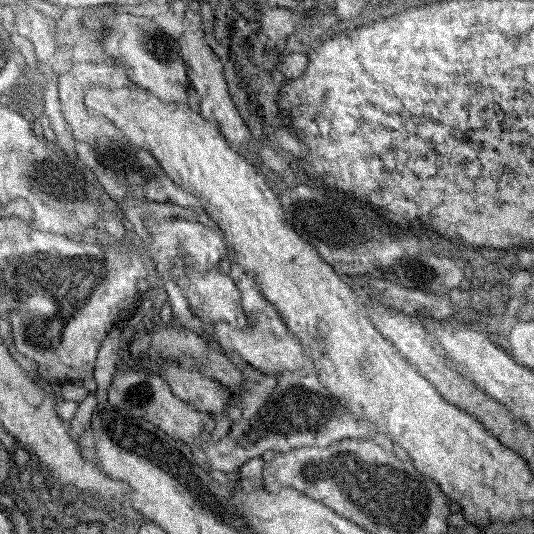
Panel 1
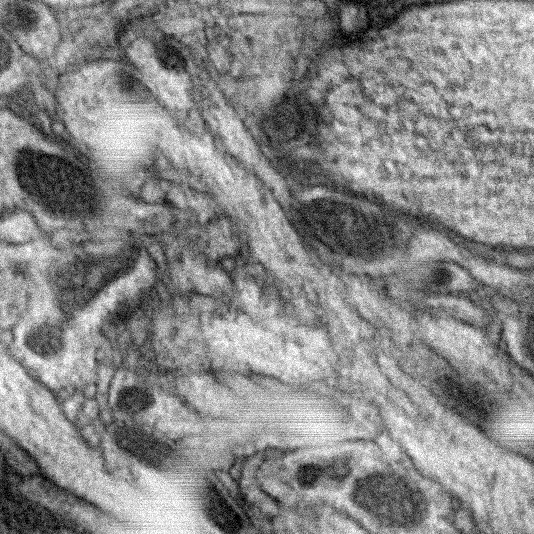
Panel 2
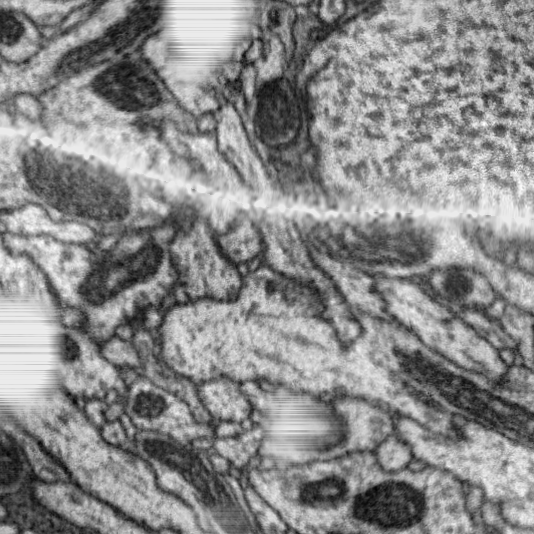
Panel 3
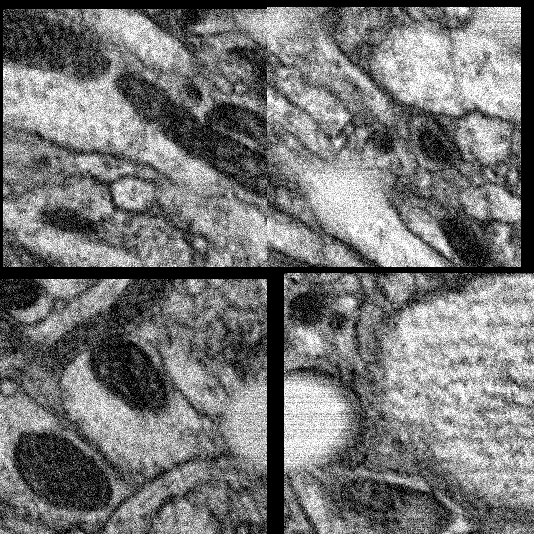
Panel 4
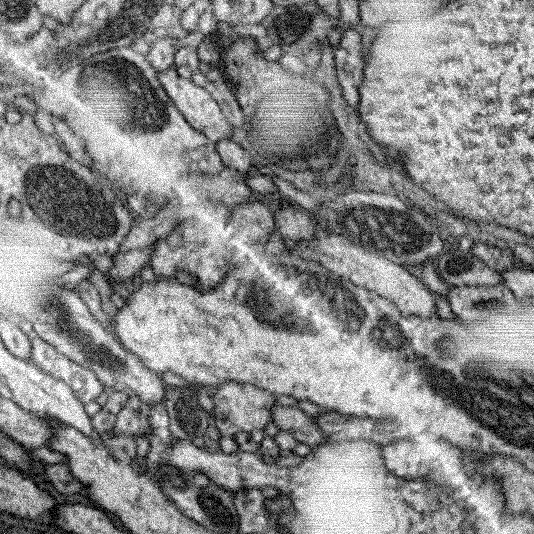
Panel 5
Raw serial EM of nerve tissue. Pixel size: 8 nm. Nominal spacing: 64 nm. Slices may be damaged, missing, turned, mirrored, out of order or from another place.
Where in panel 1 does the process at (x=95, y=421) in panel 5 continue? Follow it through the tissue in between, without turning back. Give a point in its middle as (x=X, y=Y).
(x=88, y=449)

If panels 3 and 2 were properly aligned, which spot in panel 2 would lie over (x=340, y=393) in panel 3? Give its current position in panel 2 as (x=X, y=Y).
(x=340, y=389)

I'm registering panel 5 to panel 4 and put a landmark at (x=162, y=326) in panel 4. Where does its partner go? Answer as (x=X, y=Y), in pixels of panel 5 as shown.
(x=155, y=41)

